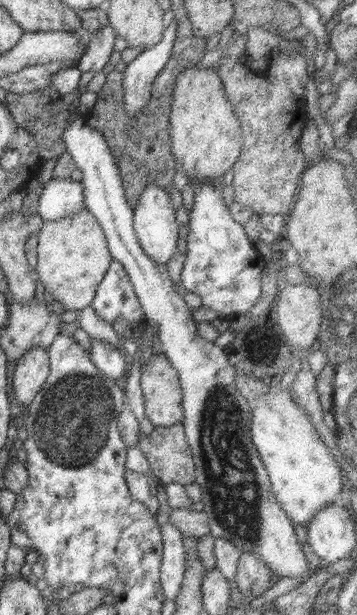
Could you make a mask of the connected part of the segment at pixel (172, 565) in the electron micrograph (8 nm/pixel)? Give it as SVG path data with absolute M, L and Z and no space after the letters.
M170 519L160 528L163 542L161 586L166 598L175 599L181 591L186 562L182 533Z

